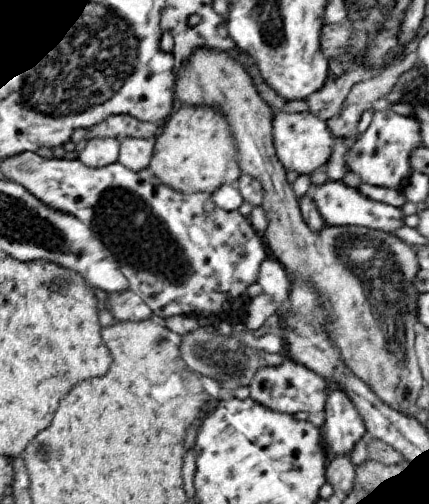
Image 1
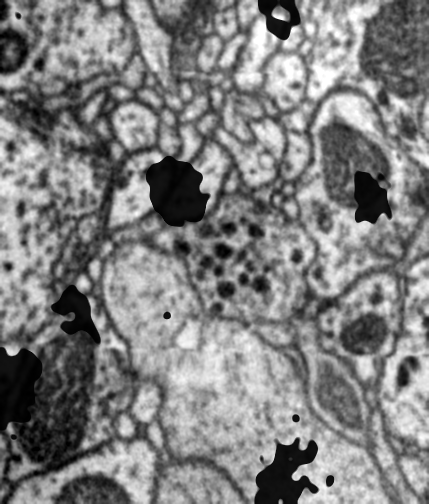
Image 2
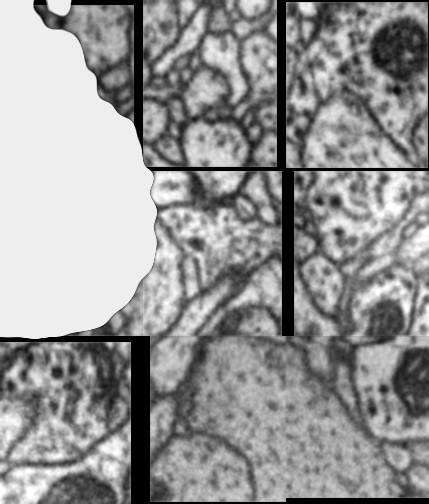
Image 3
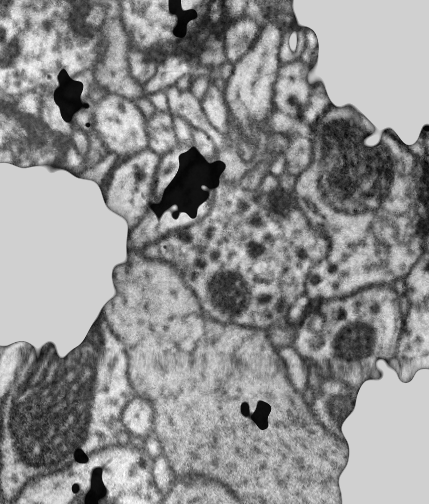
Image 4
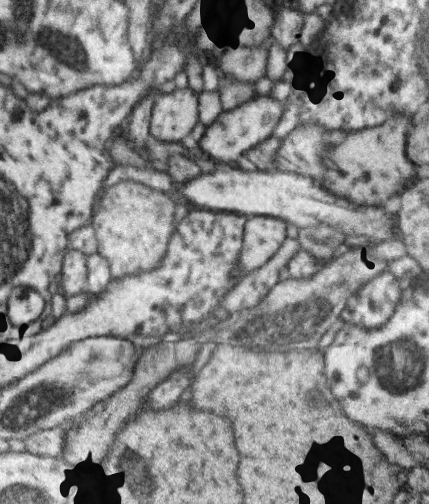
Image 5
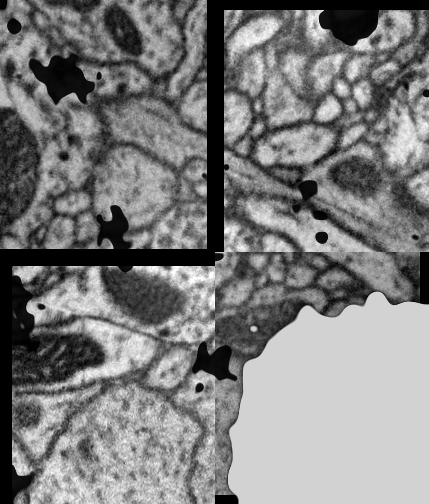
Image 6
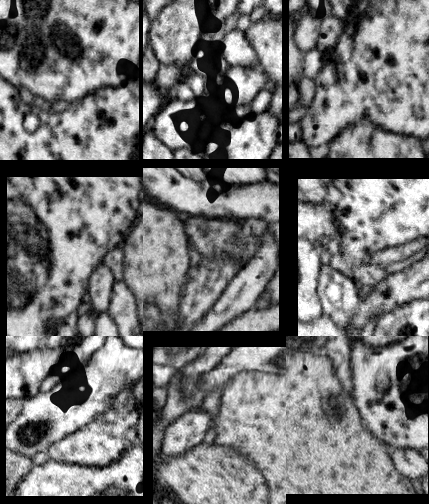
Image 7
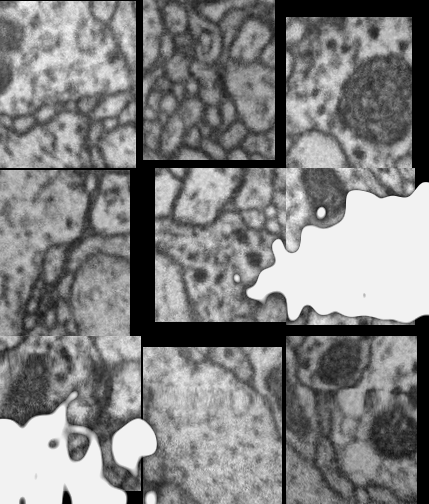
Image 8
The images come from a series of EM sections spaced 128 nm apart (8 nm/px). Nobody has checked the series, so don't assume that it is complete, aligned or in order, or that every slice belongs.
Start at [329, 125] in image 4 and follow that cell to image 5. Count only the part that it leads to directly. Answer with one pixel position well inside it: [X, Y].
[369, 168]

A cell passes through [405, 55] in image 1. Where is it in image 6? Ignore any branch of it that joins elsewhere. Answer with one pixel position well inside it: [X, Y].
[252, 74]

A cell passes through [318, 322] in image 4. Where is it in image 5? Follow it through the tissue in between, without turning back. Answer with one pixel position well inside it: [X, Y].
[369, 308]

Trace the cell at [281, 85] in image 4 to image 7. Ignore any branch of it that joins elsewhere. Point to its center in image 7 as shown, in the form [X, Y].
[269, 40]

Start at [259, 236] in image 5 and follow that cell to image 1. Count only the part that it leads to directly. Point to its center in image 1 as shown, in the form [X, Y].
[273, 280]

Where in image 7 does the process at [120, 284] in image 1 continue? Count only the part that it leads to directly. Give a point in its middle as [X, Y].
[46, 417]

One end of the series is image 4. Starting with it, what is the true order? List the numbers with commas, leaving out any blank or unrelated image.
4, 2, 8, 3, 7, 5, 6, 1

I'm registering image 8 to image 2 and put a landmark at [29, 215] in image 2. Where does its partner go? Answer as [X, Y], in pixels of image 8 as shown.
[0, 236]

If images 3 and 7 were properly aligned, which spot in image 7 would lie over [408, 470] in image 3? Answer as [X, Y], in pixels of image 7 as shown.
[423, 481]

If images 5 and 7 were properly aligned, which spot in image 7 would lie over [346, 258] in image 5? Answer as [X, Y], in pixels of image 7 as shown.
[374, 285]

